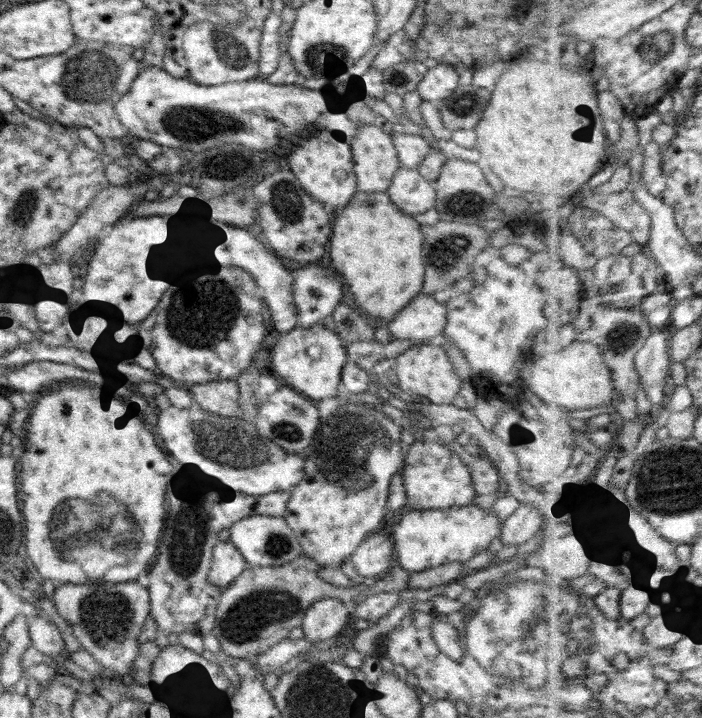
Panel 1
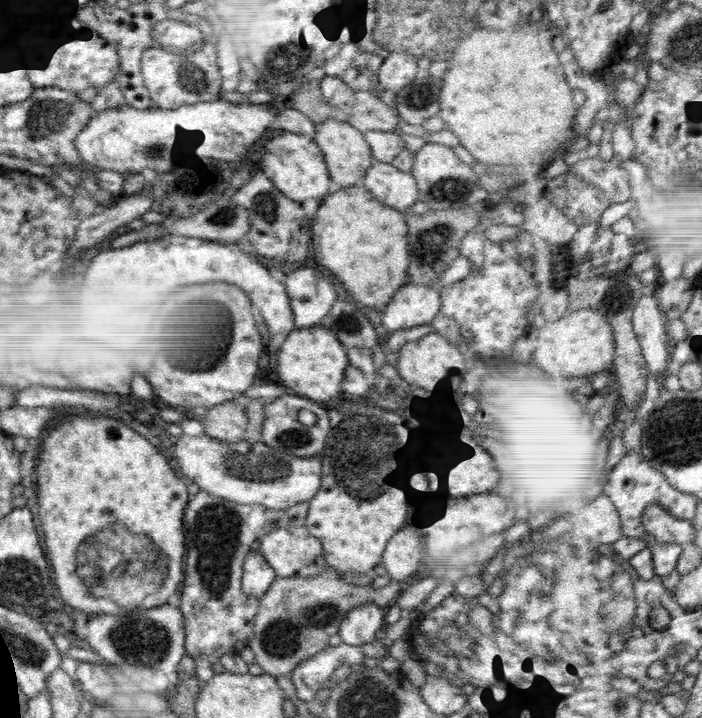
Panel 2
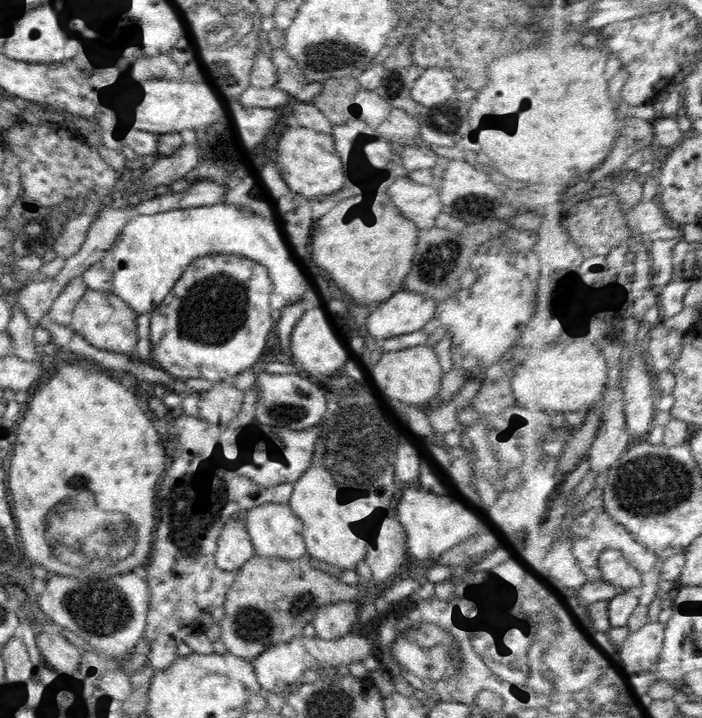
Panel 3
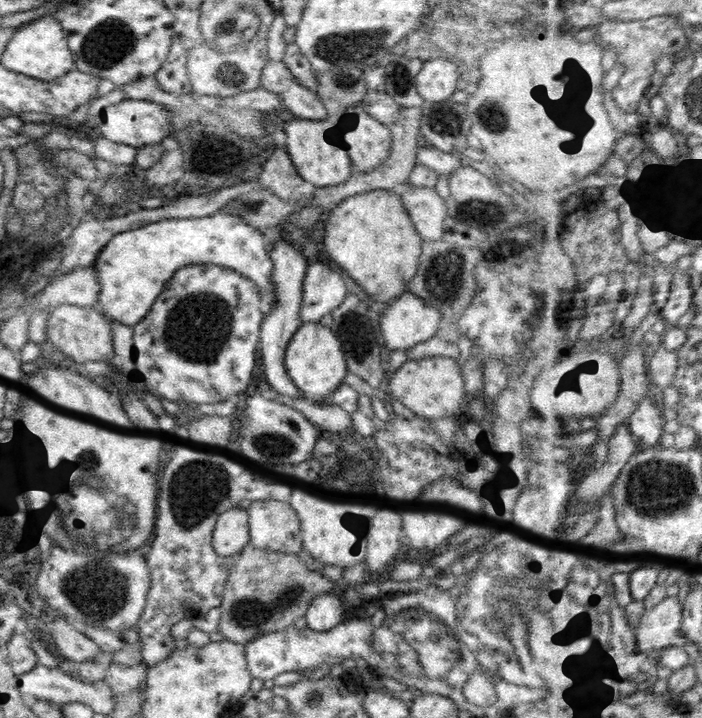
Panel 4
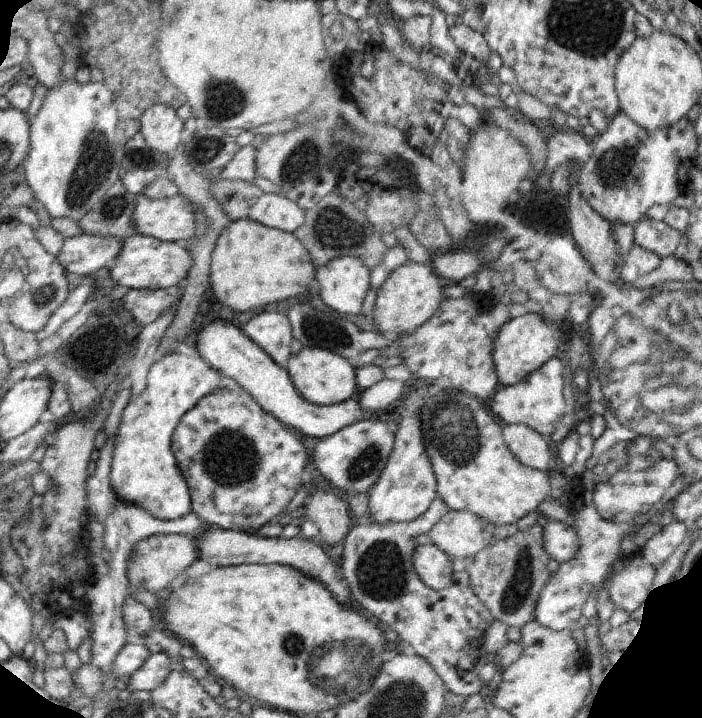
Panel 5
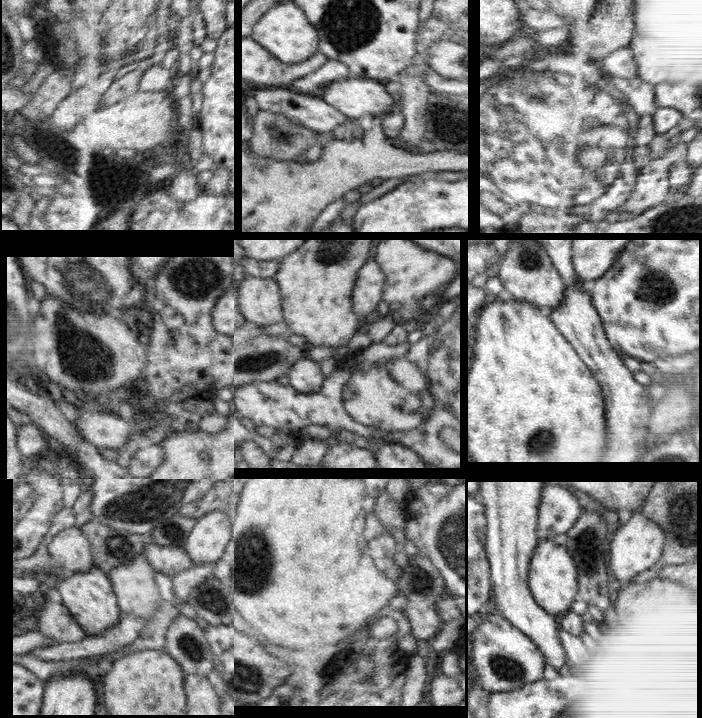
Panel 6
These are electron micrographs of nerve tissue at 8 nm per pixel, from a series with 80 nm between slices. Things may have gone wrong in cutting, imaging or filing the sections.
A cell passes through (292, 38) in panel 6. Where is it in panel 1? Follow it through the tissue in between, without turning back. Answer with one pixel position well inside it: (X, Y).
(42, 28)

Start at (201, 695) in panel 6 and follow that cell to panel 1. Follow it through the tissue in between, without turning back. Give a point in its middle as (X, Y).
(410, 191)

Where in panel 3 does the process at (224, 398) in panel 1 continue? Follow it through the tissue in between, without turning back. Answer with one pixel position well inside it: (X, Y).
(221, 404)

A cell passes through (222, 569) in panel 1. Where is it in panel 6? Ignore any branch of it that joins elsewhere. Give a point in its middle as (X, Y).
(230, 314)

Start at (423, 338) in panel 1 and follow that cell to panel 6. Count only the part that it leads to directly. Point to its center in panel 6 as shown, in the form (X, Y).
(638, 545)

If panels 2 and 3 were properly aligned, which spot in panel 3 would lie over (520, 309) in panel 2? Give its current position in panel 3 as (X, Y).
(511, 330)

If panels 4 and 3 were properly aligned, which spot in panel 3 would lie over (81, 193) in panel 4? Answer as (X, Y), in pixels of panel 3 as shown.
(99, 177)

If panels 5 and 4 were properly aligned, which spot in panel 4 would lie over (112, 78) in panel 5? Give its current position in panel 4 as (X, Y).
(448, 6)

